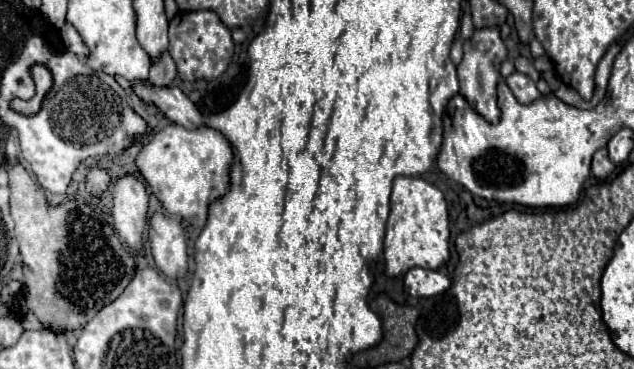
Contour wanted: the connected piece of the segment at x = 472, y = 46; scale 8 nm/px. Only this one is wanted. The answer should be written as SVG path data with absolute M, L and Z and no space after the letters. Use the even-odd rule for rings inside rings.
M475 29L473 37L463 43L463 51L465 51L463 61L457 67L457 77L459 77L459 85L461 85L459 93L489 123L499 123L501 109L497 105L497 81L499 81L501 61L507 57L507 49L499 35L499 29Z

